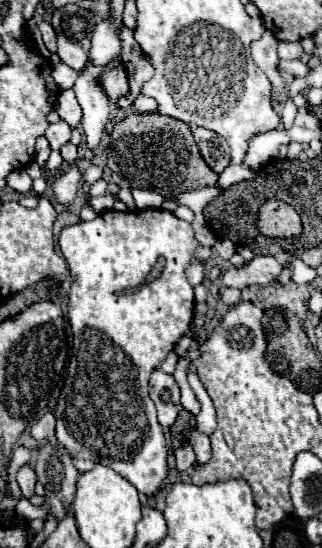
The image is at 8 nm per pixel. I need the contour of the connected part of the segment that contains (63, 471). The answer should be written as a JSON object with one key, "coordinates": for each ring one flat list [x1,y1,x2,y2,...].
{"coordinates":[[42,444,40,450,38,450,38,458,34,462,34,470,38,474,38,480,44,484,44,498,46,498,46,502,44,502,44,506,34,506,30,502,18,502,16,504,16,512,20,516,24,516,28,522,36,520,36,518,46,522,48,516,54,516,60,522,68,514,68,510,72,506,72,500,74,500,74,492,76,492,74,484,78,480,78,470,72,464,72,456,60,444]]}

